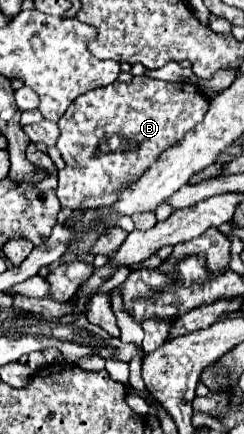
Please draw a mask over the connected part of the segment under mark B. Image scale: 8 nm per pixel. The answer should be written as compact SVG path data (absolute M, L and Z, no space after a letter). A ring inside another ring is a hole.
M147 75L133 77L129 83L113 81L111 85L79 95L59 119L61 135L57 149L65 161L57 187L61 207L99 209L113 205L165 149L175 145L205 117L207 107L209 99L197 85L187 81L159 81ZM105 147L129 149L103 151Z

